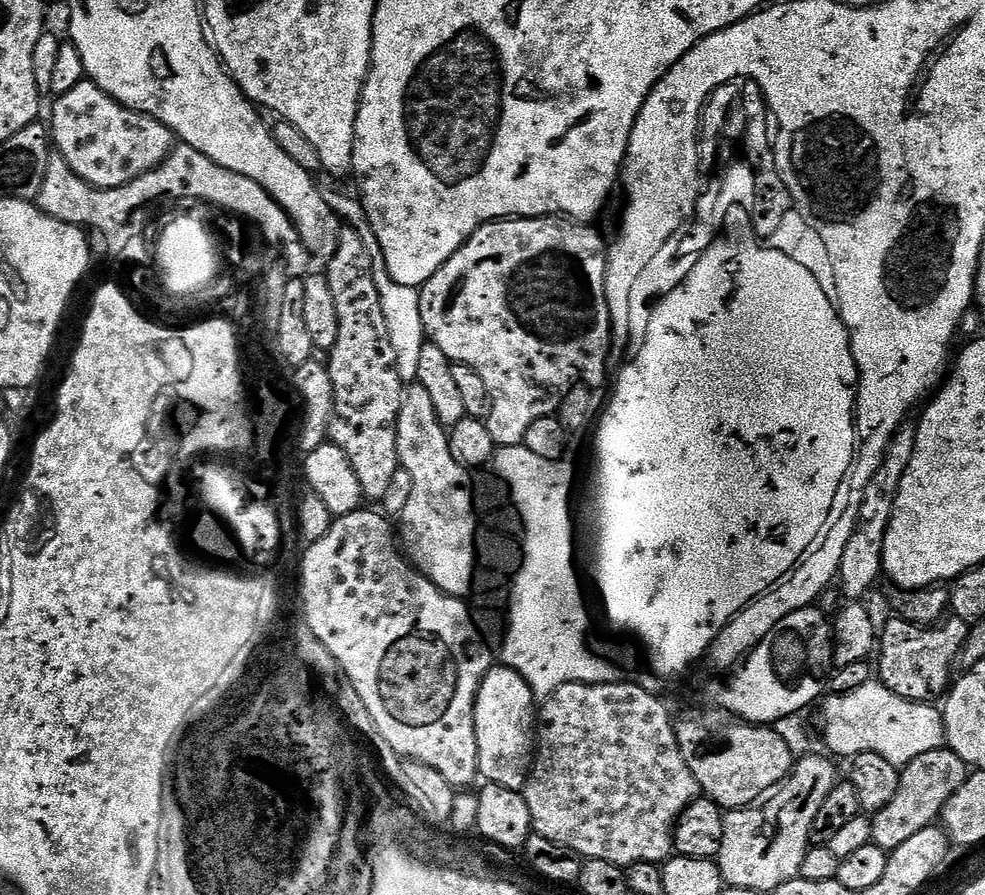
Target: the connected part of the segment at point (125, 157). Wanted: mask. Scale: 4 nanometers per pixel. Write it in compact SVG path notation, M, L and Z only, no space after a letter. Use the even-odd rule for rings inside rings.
M90 79L81 80L74 90L66 90L66 94L55 97L51 101L52 120L50 119L50 139L55 151L90 186L95 188L117 188L134 182L142 174L154 170L167 158L174 147L172 131L162 121L153 116L136 112L124 104L119 104L110 94L102 91Z

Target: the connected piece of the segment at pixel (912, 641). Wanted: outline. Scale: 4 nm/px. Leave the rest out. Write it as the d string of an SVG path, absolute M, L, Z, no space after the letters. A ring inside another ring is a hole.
M952 616L931 627L923 628L899 618L891 618L878 632L878 679L898 698L919 704L939 701L947 697L953 683L952 667L957 667L964 644L968 641L969 625L962 618Z

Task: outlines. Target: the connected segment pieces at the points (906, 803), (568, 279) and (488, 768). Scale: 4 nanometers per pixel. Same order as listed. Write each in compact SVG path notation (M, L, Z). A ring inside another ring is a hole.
M947 746L918 754L918 758L900 769L900 781L894 798L871 817L872 843L891 854L898 846L902 846L902 842L914 838L918 830L933 827L943 817L944 807L950 798L954 798L958 789L968 781L969 775L968 763L958 758L958 754L954 754Z
M555 216L490 220L469 236L468 241L424 283L423 288L419 289L420 313L425 337L431 344L438 346L438 350L442 350L442 354L446 354L448 360L470 366L482 378L490 401L486 423L493 433L499 434L505 428L512 436L518 435L520 431L521 435L535 420L549 415L550 408L547 408L544 403L551 398L552 392L560 391L560 394L564 394L581 382L589 386L600 386L596 384L603 382L604 372L606 373L608 368L610 349L614 343L614 333L610 327L609 317L596 314L596 296L598 300L604 287L607 266L606 240L604 244L603 238L587 223L573 222L567 218Z
M493 666L478 690L472 711L480 776L487 783L515 792L523 789L534 759L537 723L538 698L532 687L513 668Z

